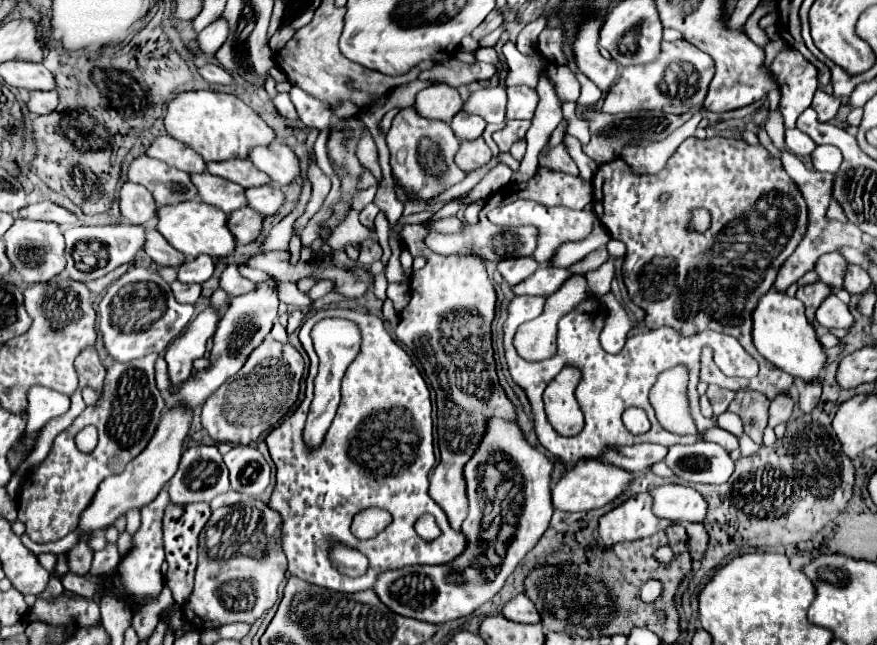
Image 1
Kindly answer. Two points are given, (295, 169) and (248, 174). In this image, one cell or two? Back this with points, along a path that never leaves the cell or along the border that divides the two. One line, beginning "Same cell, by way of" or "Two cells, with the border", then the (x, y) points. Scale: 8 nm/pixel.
Two cells, with the border (250, 159), (250, 161), (256, 167), (258, 167), (259, 170), (262, 170), (265, 174), (268, 174), (273, 179), (274, 185)

